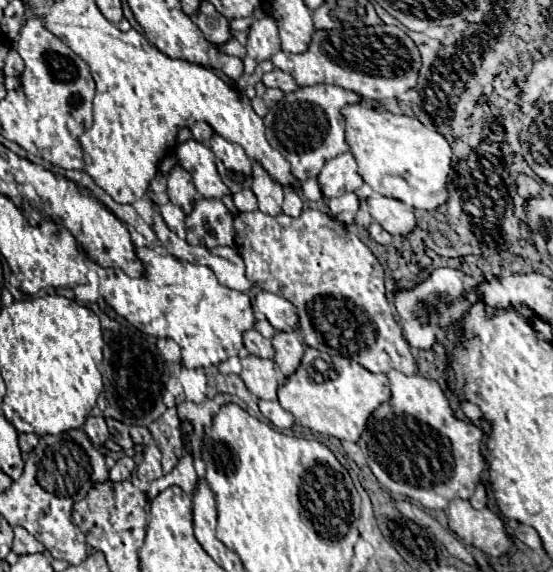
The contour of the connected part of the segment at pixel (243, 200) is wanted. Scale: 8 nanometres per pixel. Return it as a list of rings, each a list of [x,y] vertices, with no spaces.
[[[244,189],[240,193],[234,193],[234,205],[238,211],[256,211],[258,203],[256,203],[256,195],[250,189]]]

